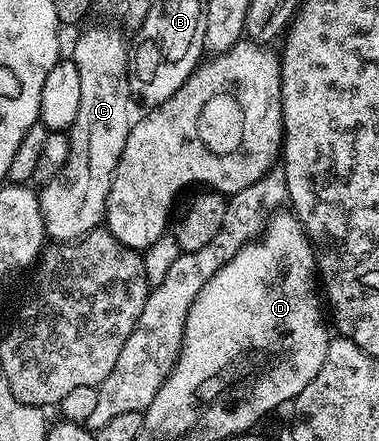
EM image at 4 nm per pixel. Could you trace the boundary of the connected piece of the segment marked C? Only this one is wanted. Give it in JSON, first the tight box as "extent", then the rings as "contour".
{"extent":[38,28,141,241],"contour":[[[89,28],[76,41],[73,58],[81,76],[81,105],[69,132],[69,157],[61,173],[42,184],[38,192],[44,232],[55,241],[81,239],[106,220],[117,161],[121,161],[121,149],[125,149],[125,141],[141,114],[141,104],[131,92],[129,81],[129,43],[119,32]]]}

